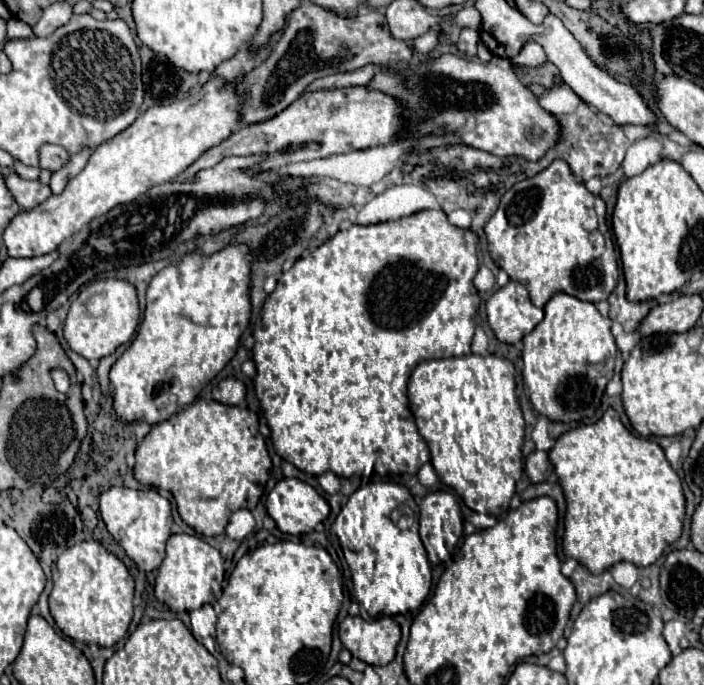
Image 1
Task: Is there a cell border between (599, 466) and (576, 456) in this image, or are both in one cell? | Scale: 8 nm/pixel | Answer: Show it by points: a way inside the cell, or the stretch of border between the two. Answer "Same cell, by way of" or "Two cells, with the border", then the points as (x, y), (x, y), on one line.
Same cell, by way of (587, 461)

